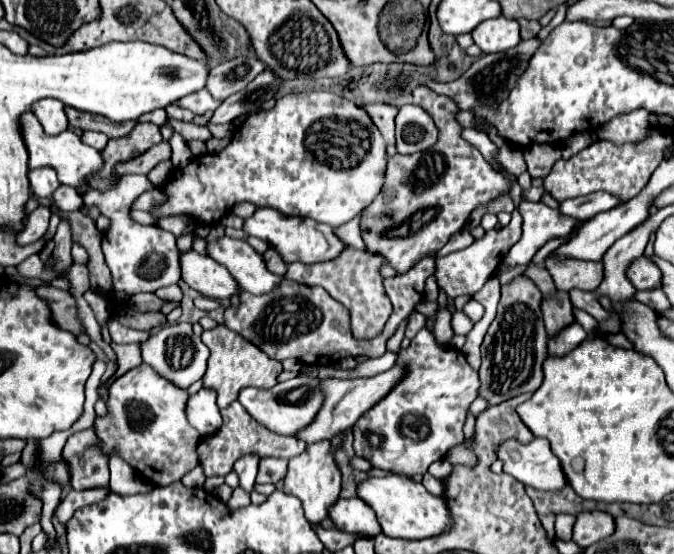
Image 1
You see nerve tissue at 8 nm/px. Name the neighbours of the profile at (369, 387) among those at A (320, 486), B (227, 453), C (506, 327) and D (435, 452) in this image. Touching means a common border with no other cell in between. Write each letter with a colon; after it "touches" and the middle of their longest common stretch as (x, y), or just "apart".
A: touches (319, 441)
B: touches (301, 439)
C: apart
D: touches (386, 394)

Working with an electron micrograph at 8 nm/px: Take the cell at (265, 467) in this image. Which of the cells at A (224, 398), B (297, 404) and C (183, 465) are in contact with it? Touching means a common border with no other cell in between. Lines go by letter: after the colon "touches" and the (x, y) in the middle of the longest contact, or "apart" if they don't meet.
A: apart
B: apart
C: apart

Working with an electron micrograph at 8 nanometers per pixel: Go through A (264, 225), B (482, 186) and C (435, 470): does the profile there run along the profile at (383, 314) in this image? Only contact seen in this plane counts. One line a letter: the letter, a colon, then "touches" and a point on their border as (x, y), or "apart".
A: touches (316, 262)
B: touches (379, 254)
C: apart

